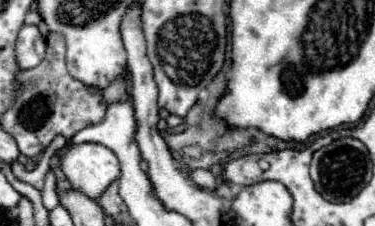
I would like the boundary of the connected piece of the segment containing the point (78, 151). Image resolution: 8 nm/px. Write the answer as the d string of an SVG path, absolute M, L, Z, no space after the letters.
M102 144L68 146L60 170L74 190L92 200L98 200L98 196L102 196L102 192L120 176L118 158Z

